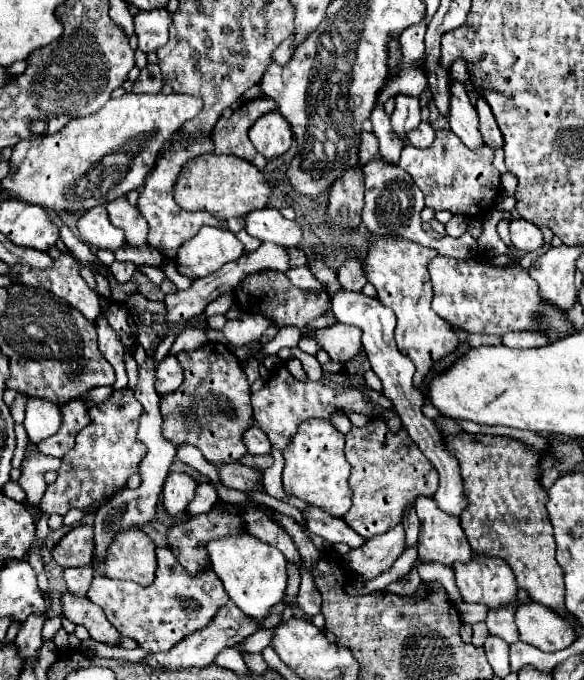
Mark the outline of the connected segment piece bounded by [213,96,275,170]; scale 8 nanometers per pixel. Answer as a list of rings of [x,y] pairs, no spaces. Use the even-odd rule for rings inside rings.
[[[263,96],[263,98],[243,104],[229,118],[221,118],[217,122],[217,126],[213,128],[215,154],[233,154],[233,156],[239,156],[239,158],[255,164],[259,170],[263,170],[267,160],[263,154],[259,154],[255,150],[247,132],[261,114],[271,112],[271,110],[275,110],[275,102],[267,96]]]

